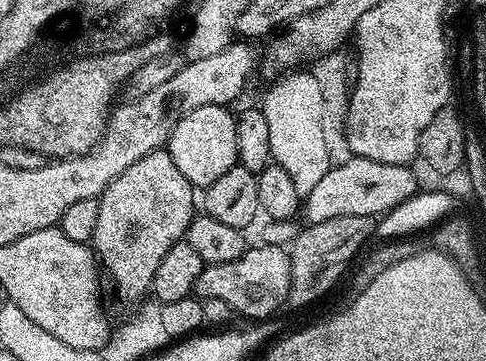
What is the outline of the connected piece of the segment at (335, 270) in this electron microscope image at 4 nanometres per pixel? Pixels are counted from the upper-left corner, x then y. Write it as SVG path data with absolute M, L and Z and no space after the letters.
M350 214L308 224L290 246L290 304L303 307L323 296L344 273L359 247L376 232L376 218Z

